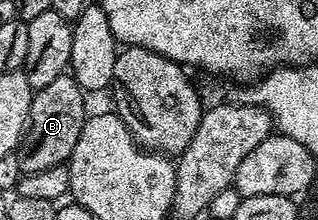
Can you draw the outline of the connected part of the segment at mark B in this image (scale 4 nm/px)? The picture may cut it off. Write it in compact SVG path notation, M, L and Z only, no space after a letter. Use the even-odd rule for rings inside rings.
M70 73L57 76L57 80L32 93L27 133L17 151L23 174L45 172L45 168L62 166L70 159L73 148L77 148L77 136L81 136L81 128L89 117L87 102L83 98L86 98L85 91Z

